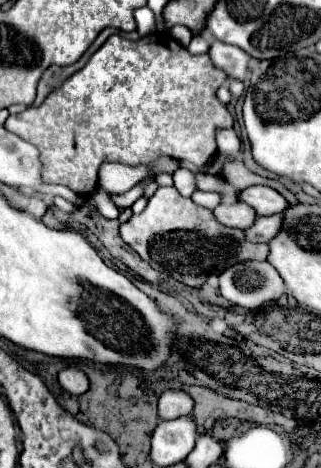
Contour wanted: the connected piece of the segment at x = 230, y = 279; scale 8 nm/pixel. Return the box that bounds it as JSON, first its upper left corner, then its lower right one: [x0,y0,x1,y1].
[219,261,285,311]

